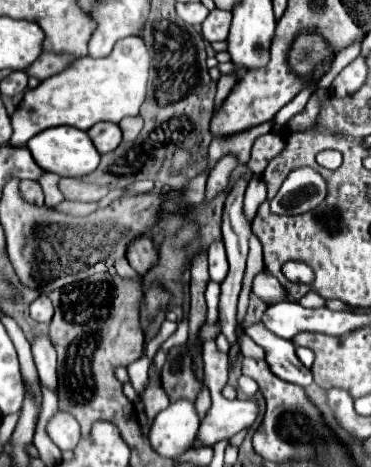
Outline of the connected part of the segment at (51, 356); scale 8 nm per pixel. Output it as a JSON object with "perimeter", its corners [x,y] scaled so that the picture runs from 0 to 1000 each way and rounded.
{"perimeter":[[[100,717],[84,730],[84,747],[89,747],[89,769],[94,769],[94,782],[100,782],[111,820],[121,820],[127,829],[148,833],[154,760],[148,760],[148,743],[143,743],[132,717]]]}

